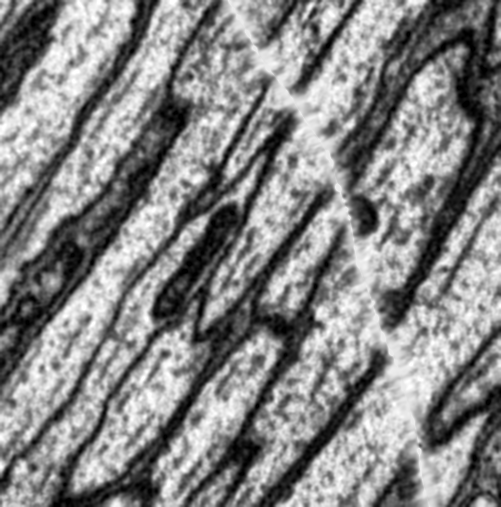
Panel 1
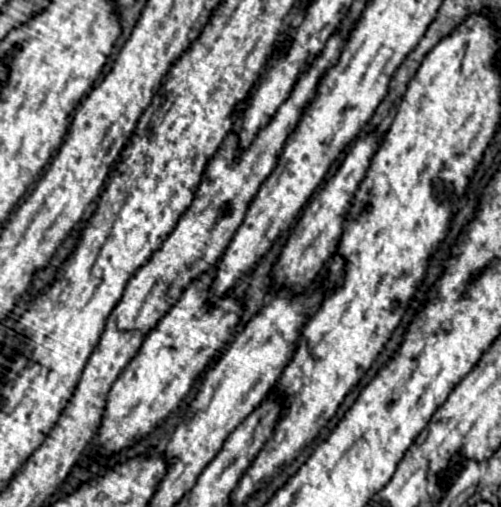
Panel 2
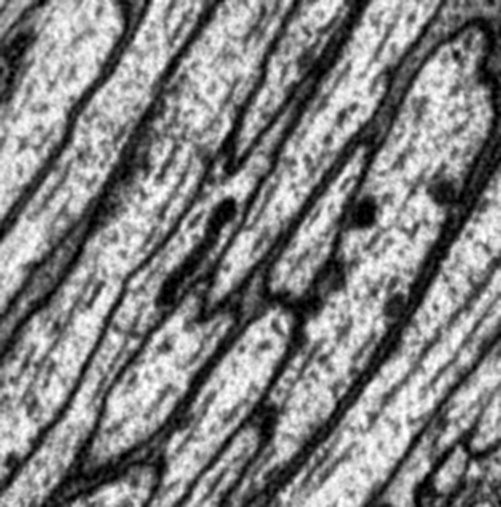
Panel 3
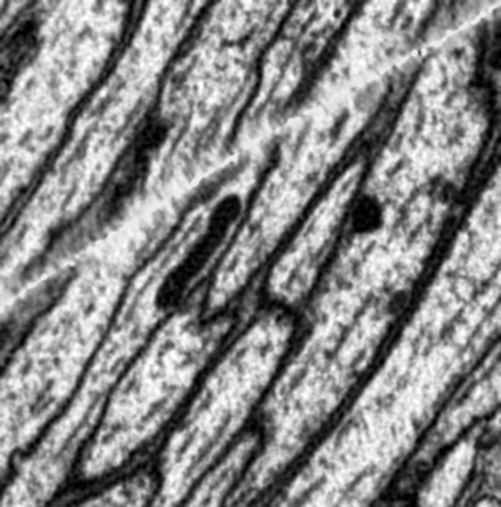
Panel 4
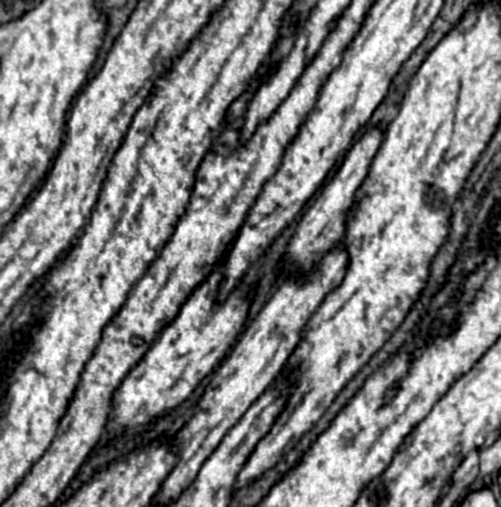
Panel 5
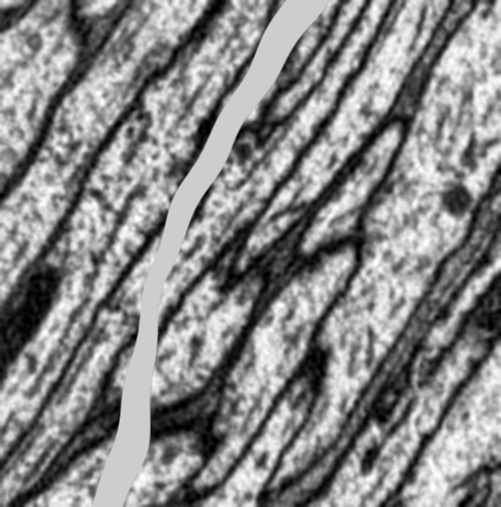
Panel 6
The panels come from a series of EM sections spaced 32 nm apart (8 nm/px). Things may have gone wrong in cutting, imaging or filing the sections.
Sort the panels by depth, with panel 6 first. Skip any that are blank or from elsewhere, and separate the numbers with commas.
6, 5, 2, 3, 4, 1

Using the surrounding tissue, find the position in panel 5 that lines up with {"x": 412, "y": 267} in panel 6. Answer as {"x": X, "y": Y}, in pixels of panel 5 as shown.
{"x": 405, "y": 264}

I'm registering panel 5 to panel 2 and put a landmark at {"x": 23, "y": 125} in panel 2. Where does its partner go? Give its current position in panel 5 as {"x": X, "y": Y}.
{"x": 21, "y": 126}

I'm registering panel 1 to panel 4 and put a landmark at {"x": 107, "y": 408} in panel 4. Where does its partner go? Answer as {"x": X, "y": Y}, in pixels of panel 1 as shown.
{"x": 105, "y": 414}

